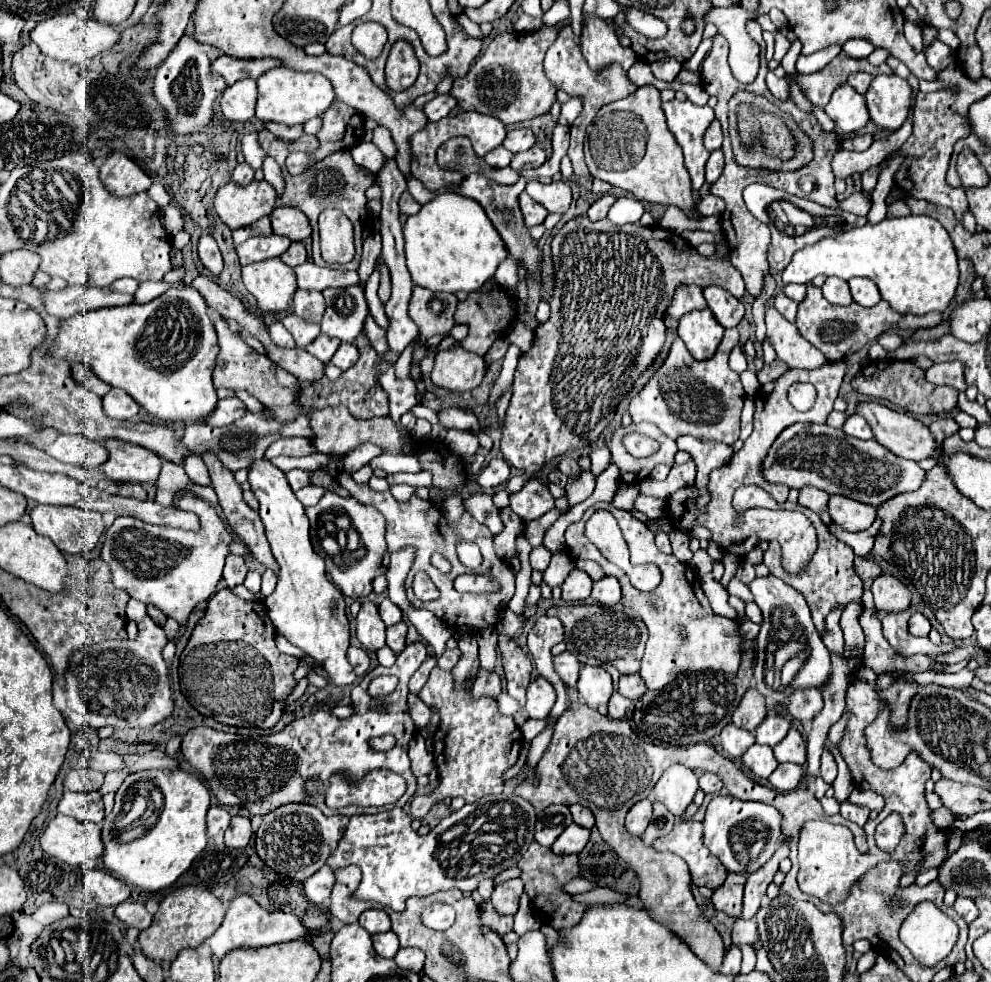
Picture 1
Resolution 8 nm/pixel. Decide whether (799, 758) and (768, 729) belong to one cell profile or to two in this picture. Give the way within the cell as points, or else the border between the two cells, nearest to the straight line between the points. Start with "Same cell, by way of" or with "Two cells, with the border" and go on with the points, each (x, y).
Two cells, with the border (772, 747), (779, 744), (779, 742), (781, 742), (781, 740), (785, 738), (787, 732), (794, 725)

